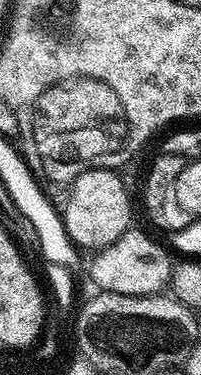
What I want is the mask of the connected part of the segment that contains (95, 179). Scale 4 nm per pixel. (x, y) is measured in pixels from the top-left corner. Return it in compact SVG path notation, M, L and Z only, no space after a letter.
M101 167L80 173L69 184L70 200L61 216L75 247L87 247L90 253L97 253L116 242L125 231L131 230L130 195L126 192L125 181L118 175L121 174L117 170Z

